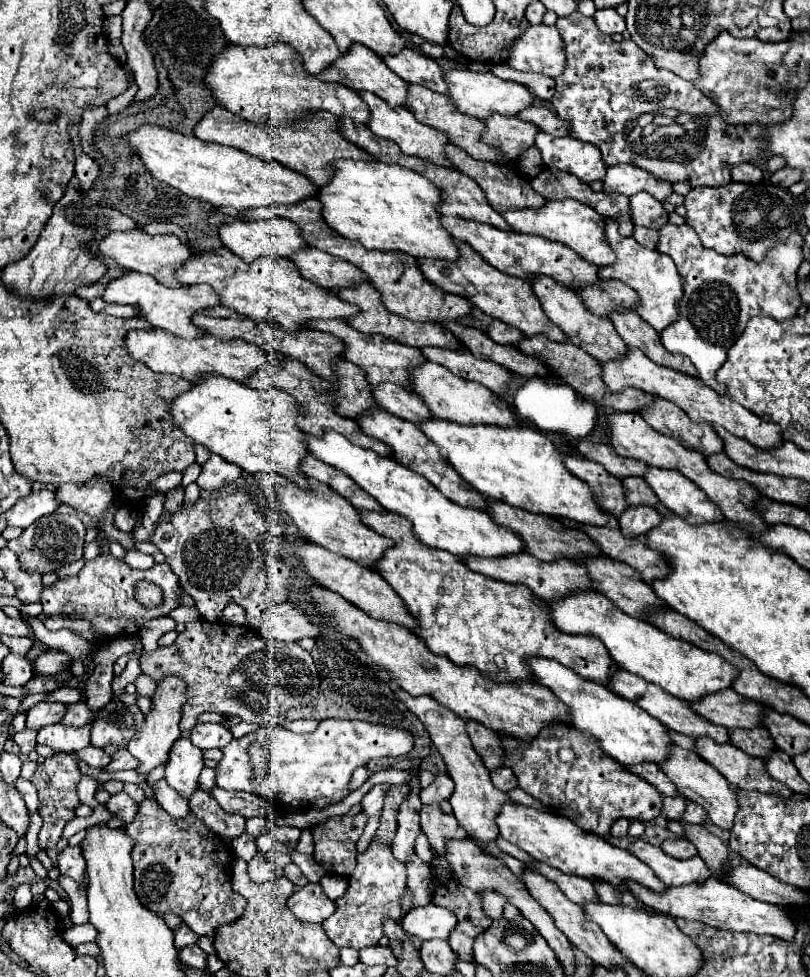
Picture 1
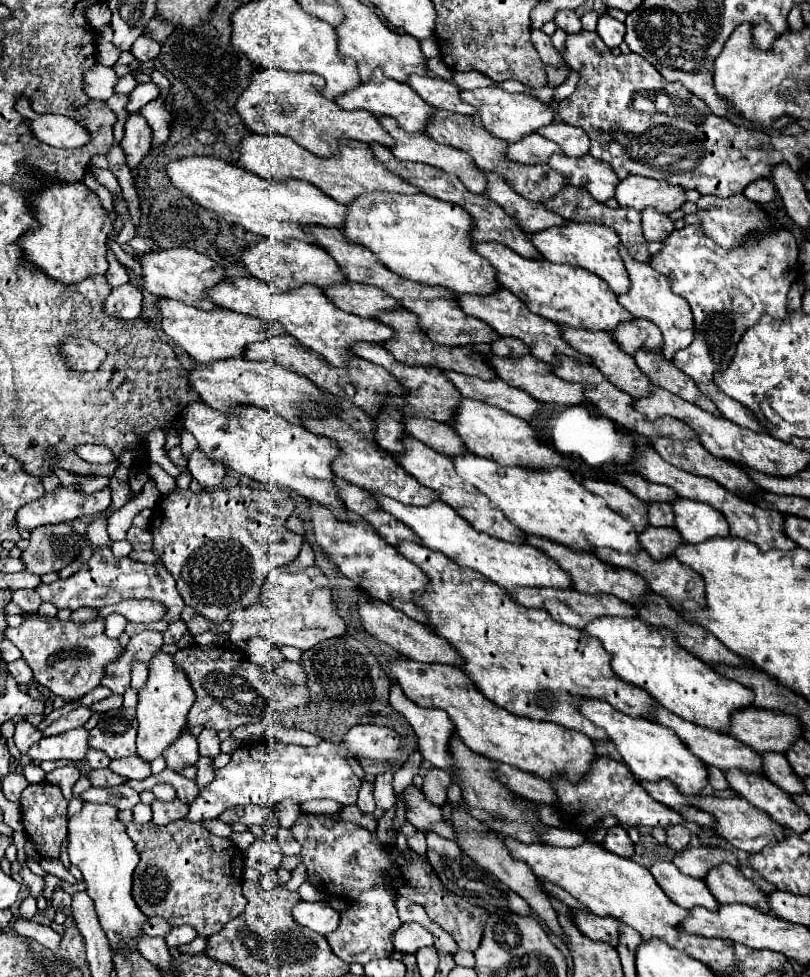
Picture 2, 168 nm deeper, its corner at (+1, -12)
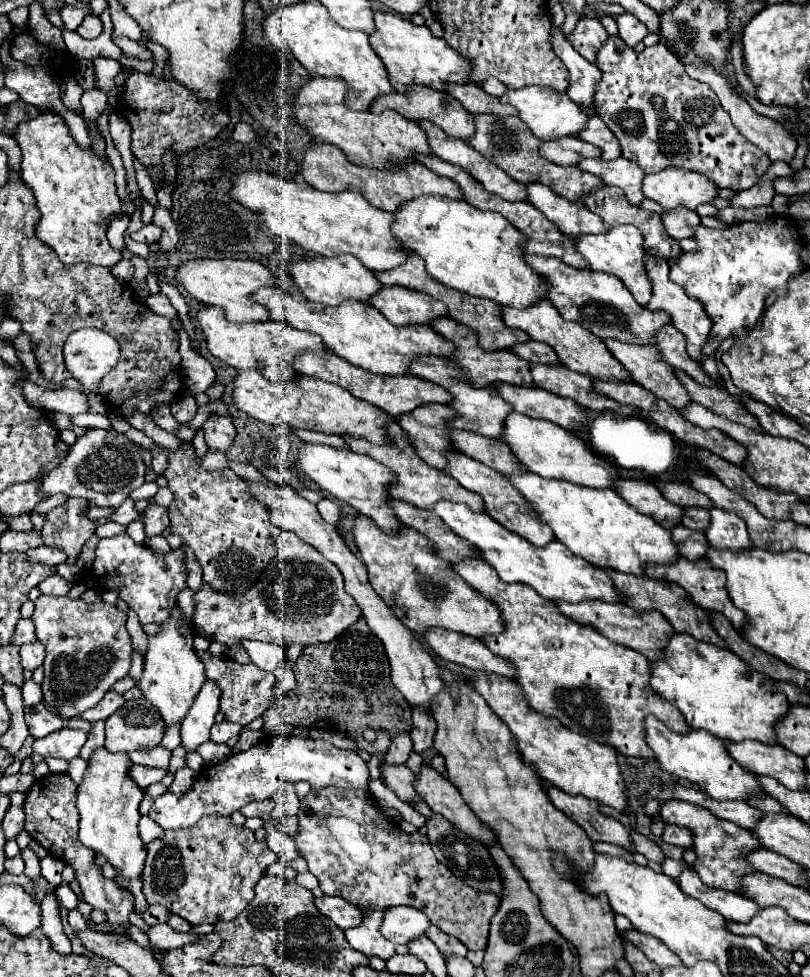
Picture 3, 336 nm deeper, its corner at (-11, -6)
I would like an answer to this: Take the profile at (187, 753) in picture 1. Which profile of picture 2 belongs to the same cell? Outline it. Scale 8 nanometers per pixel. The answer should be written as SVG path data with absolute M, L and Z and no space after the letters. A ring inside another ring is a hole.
M188 728L180 734L178 742L174 742L172 746L168 746L168 750L164 750L166 768L170 768L174 772L182 772L186 766L194 766L198 762L198 758L200 758L198 744Z

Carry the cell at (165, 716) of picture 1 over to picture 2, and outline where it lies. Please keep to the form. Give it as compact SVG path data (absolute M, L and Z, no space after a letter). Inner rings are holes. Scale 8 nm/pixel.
M158 652L150 662L150 674L144 688L138 692L138 738L136 748L138 756L144 758L144 762L152 762L154 758L162 756L164 750L178 740L182 730L186 728L188 712L194 704L194 690L186 678L186 674L180 672L180 668L172 662L170 654Z

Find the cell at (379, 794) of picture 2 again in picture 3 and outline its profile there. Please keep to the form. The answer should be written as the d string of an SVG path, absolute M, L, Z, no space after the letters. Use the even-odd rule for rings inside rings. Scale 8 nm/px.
M398 734L396 738L392 738L392 744L388 748L388 754L384 758L384 762L392 762L392 764L404 764L408 760L408 754L412 752L412 740L410 734Z

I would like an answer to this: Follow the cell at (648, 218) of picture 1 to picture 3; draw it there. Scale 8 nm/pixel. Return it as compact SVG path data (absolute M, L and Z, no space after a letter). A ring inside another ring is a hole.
M676 208L662 214L662 222L672 238L682 240L682 238L694 238L694 230L696 226L700 226L700 216L694 210Z

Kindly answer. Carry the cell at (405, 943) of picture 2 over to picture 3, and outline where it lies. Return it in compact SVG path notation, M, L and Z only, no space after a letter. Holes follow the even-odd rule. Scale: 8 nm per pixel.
M392 906L384 910L380 934L394 944L408 944L410 940L422 936L428 926L430 922L424 912L412 906Z

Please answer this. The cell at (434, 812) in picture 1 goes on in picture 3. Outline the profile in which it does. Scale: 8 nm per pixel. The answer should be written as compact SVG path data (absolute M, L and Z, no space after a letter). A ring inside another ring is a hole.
M380 764L380 776L382 782L404 802L412 802L414 798L420 798L416 790L412 788L414 772L408 770L404 764L394 766L394 764Z

